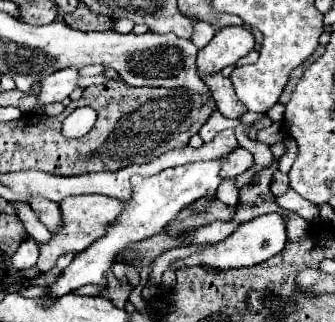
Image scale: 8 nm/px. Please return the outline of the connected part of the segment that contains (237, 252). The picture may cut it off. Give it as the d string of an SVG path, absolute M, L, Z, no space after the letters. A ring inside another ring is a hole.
M266 214L266 216L258 216L250 222L240 224L226 240L222 240L218 244L212 244L212 246L204 248L202 252L194 252L186 258L180 258L180 260L172 262L172 268L180 270L180 268L186 268L186 266L210 266L210 268L218 268L218 270L228 270L228 268L256 266L258 262L266 262L268 258L282 252L284 244L286 244L284 218L280 214Z

